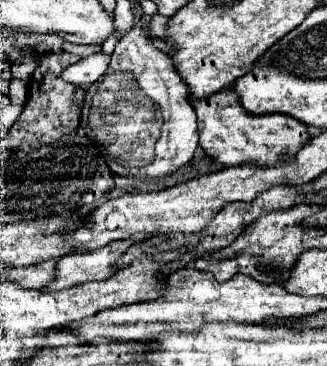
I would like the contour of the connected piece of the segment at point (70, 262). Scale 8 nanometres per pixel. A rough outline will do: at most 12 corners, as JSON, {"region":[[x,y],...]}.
{"region":[[131,240],[59,258],[41,292],[109,278]]}

